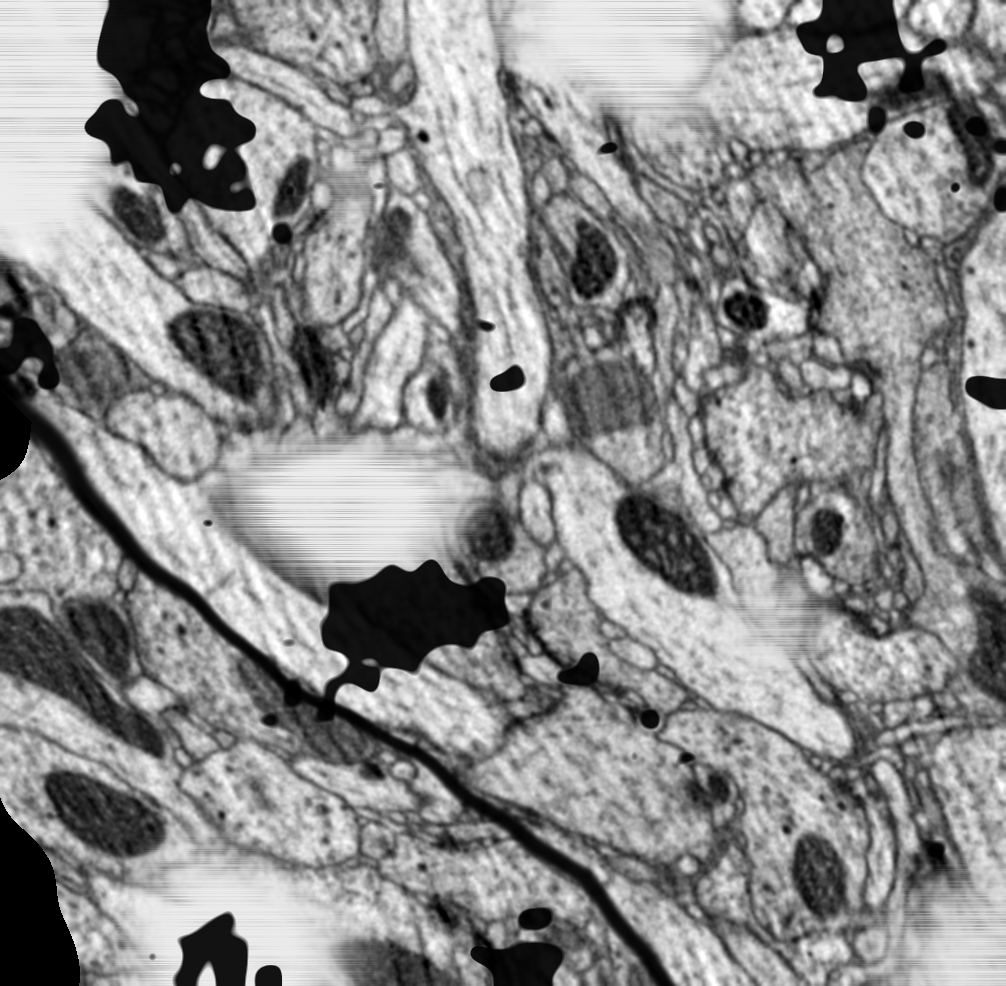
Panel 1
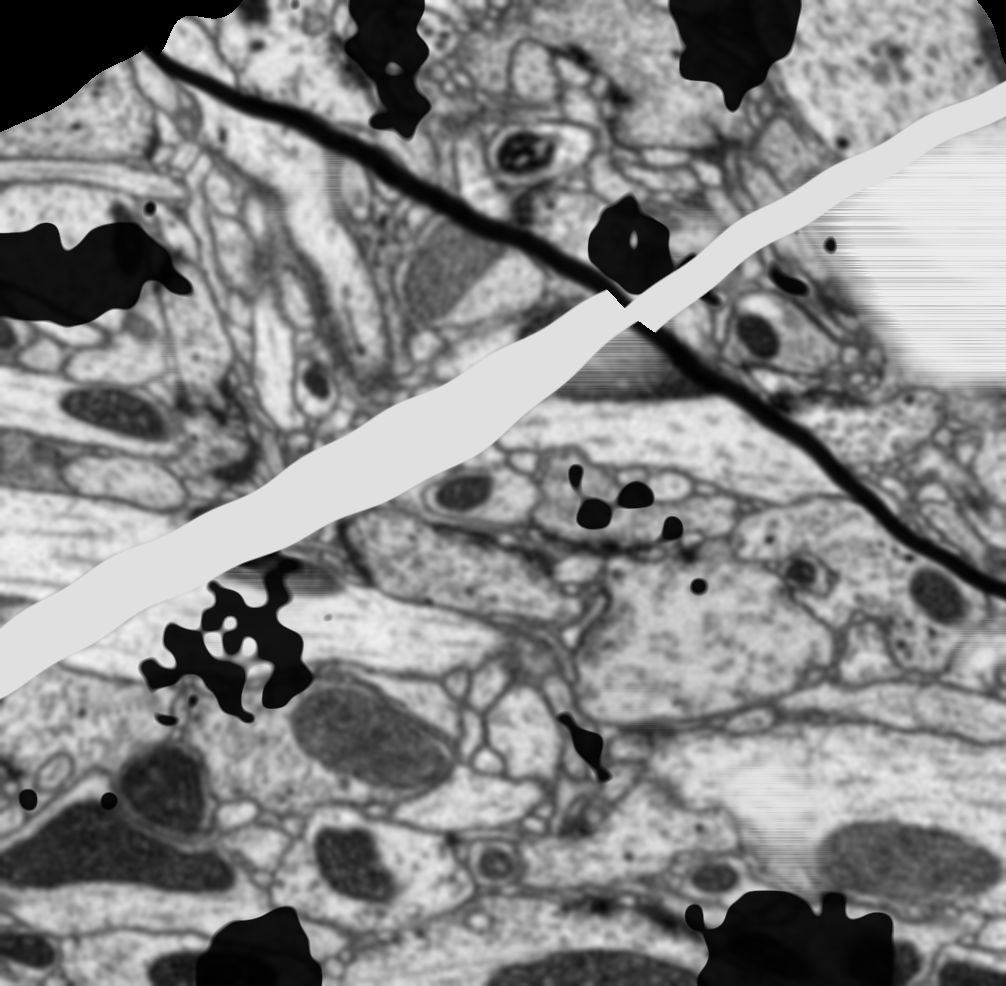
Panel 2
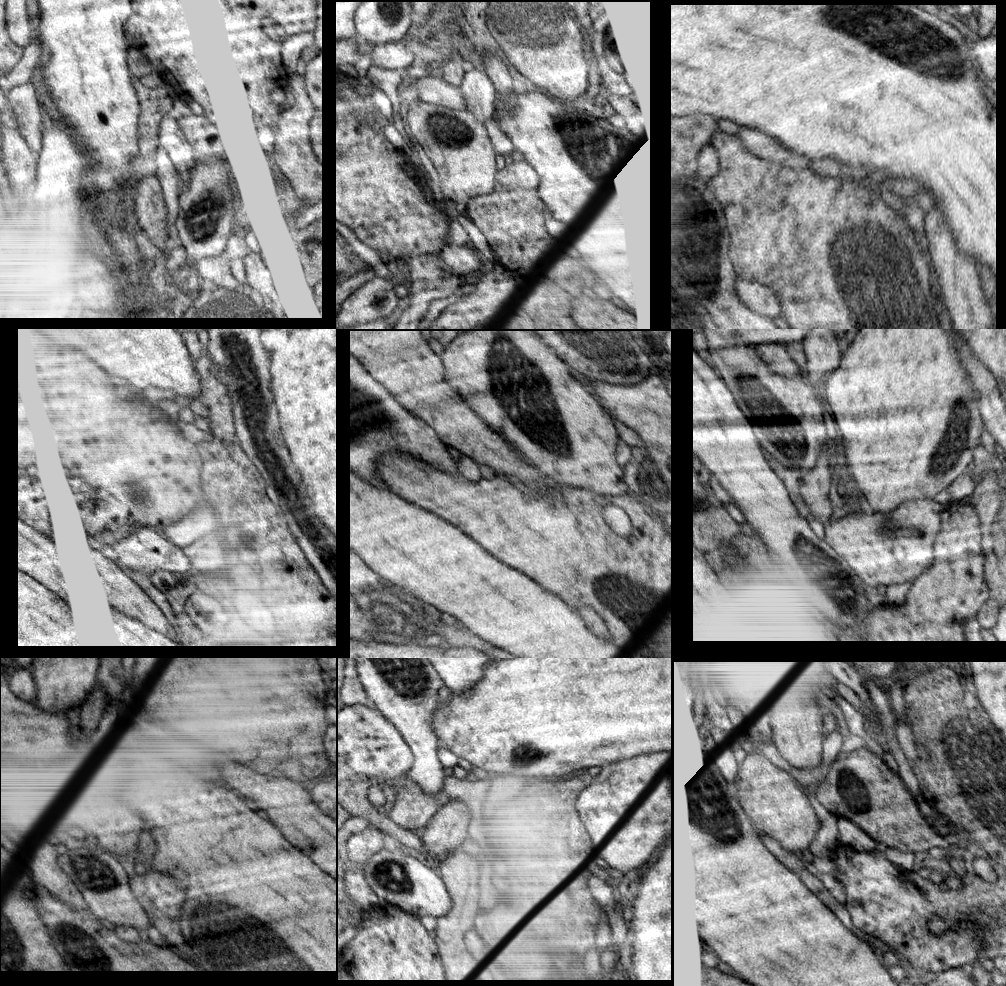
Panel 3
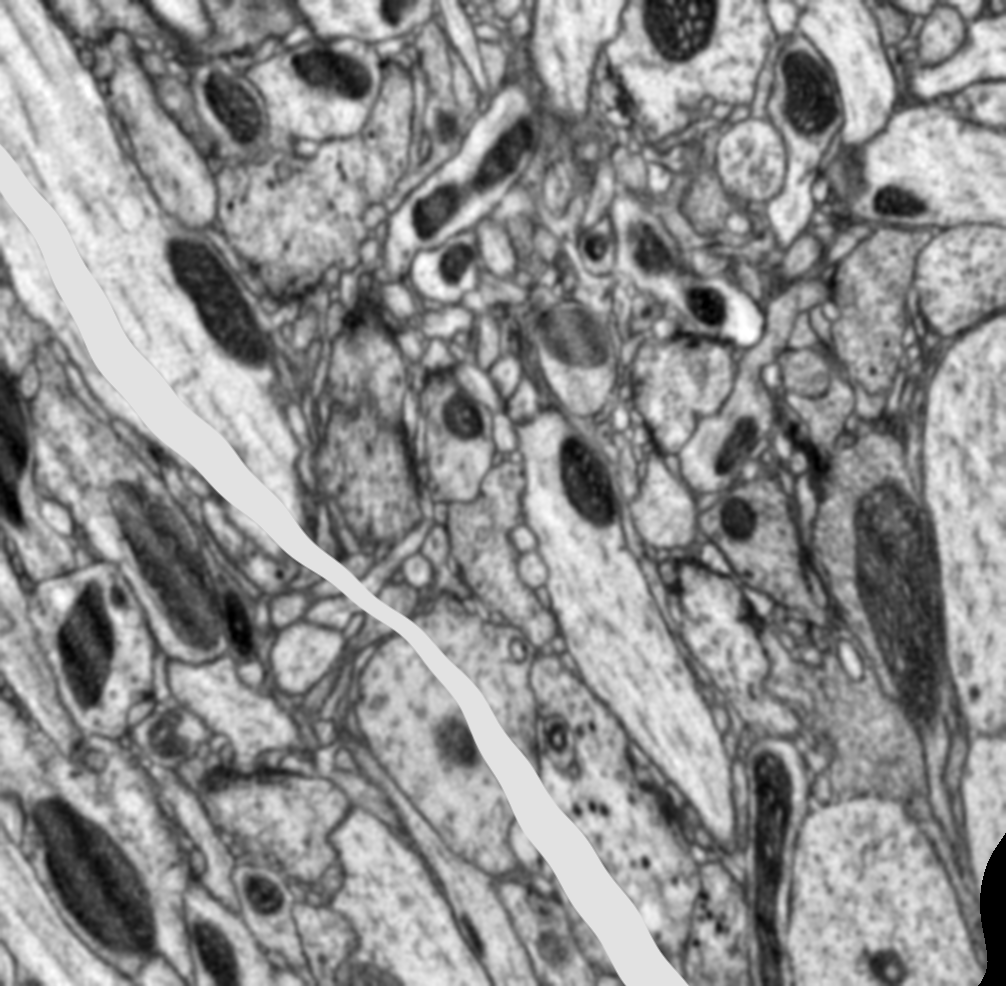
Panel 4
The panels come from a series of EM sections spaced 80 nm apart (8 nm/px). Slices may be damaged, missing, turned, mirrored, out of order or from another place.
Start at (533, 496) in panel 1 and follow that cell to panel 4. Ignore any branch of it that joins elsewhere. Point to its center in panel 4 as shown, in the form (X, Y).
(506, 375)

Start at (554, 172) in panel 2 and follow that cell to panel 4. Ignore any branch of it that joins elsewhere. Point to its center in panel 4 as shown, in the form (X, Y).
(645, 252)

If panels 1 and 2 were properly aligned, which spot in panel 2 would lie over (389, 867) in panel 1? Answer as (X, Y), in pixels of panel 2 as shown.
(516, 888)

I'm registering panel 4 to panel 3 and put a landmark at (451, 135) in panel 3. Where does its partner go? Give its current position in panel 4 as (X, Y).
(457, 425)

